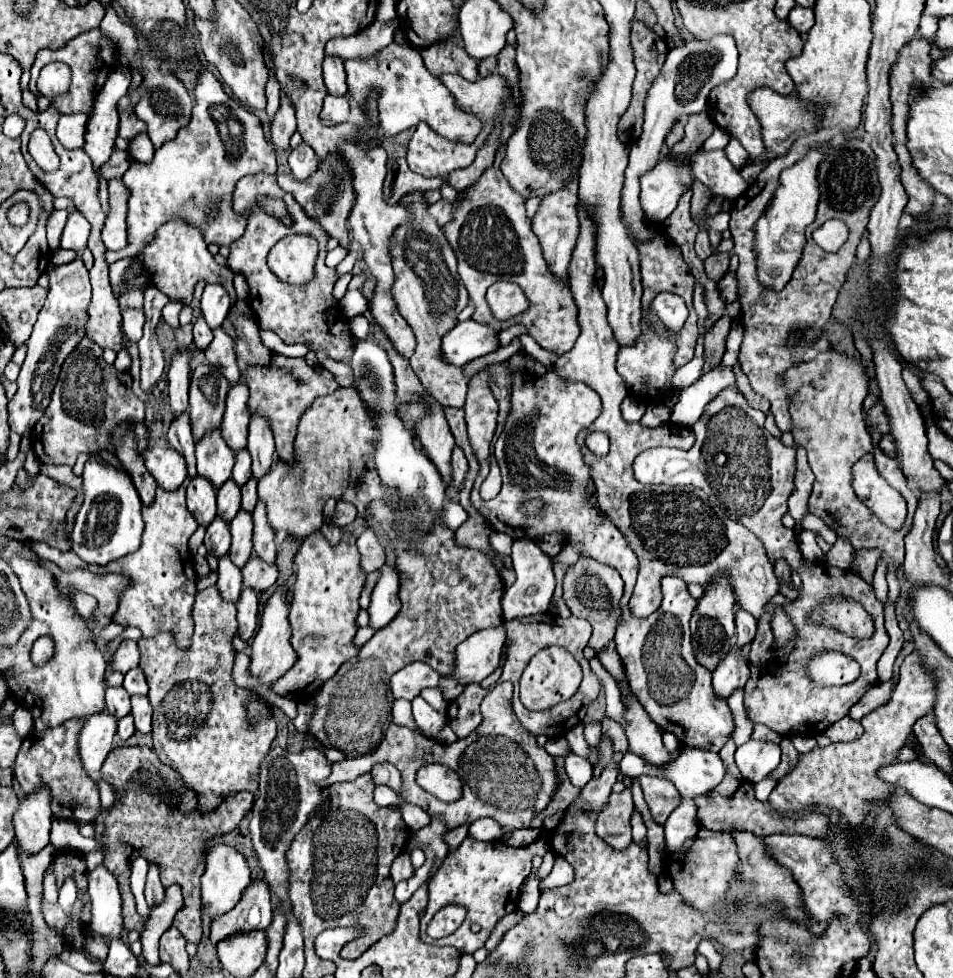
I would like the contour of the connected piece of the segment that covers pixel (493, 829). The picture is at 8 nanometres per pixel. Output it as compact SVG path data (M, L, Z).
M477 819L469 827L469 835L477 837L481 841L493 841L501 839L505 831L501 831L501 825L497 825L493 819Z

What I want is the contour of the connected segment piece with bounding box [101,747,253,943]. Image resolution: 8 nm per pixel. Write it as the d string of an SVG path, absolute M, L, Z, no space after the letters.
M115 747L103 763L103 779L119 791L119 803L109 811L105 819L105 867L119 883L123 899L123 925L125 929L143 929L143 919L135 911L135 899L129 889L129 857L143 855L147 861L159 865L163 887L179 883L183 887L185 905L177 911L173 927L177 927L187 941L199 943L201 939L201 915L199 915L199 877L205 869L203 841L233 831L239 821L249 813L253 795L233 793L211 813L197 813L197 799L191 789L185 787L181 775L163 765L149 747Z

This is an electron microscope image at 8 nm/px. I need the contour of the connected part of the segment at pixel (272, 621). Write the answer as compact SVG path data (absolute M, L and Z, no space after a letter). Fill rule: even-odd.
M287 585L283 587L277 587L277 591L267 599L265 603L265 609L263 609L263 615L261 615L261 625L259 625L259 631L257 635L253 637L253 643L251 643L251 673L257 675L267 687L271 687L271 683L275 679L279 679L287 669L289 665L295 663L295 651L293 647L289 645L289 637L291 637L291 629L289 629L289 605L285 601L285 593L287 593Z

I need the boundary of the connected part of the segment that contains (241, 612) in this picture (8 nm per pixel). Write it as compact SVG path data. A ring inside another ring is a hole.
M243 589L237 601L237 623L239 623L239 637L249 641L255 635L257 619L259 617L259 597L255 589Z

